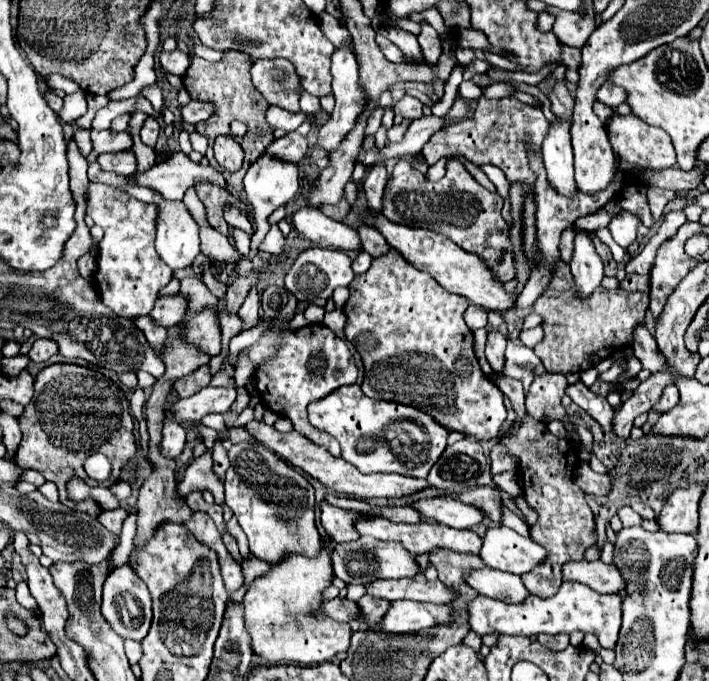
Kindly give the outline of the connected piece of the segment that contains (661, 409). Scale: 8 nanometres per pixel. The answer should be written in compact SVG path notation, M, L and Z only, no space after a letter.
M669 385L667 389L663 389L663 395L661 395L661 399L655 403L655 407L653 407L653 411L657 411L657 413L667 413L671 407L675 407L679 403L679 391L677 391L677 387L675 385Z

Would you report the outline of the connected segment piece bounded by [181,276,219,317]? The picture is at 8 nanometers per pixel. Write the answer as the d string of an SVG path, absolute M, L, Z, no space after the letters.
M183 277L183 279L181 279L181 291L183 291L185 295L189 295L187 317L189 317L191 313L203 309L203 307L215 307L215 309L217 309L217 303L219 303L217 297L213 297L213 295L209 293L209 289L207 289L201 281L197 281L197 277Z

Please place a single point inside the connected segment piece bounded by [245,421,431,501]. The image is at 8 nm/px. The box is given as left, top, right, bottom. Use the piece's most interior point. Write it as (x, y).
(334, 472)

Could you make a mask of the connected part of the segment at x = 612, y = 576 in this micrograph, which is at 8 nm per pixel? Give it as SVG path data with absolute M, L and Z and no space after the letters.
M571 561L563 571L565 581L579 581L599 593L617 593L627 587L625 579L613 563L603 561Z

